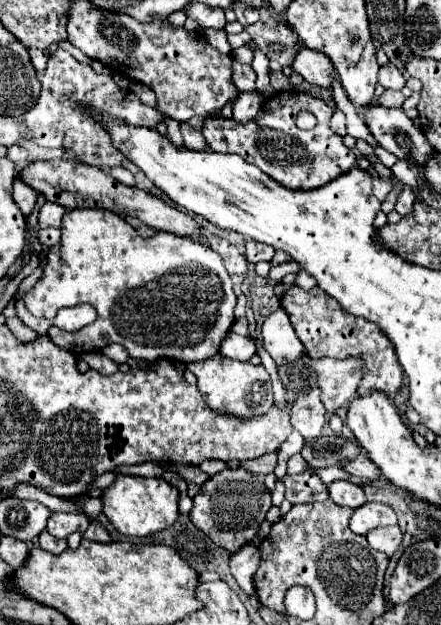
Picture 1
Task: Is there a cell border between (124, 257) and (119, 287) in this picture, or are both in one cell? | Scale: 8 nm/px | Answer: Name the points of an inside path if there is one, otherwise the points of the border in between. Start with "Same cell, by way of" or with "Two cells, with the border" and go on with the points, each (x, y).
Same cell, by way of (116, 271)

